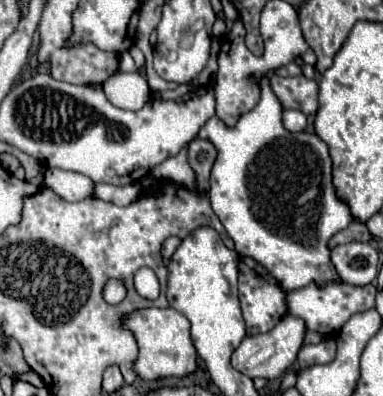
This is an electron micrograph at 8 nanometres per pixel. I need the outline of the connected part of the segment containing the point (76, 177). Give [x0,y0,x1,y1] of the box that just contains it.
[45,169,95,203]

